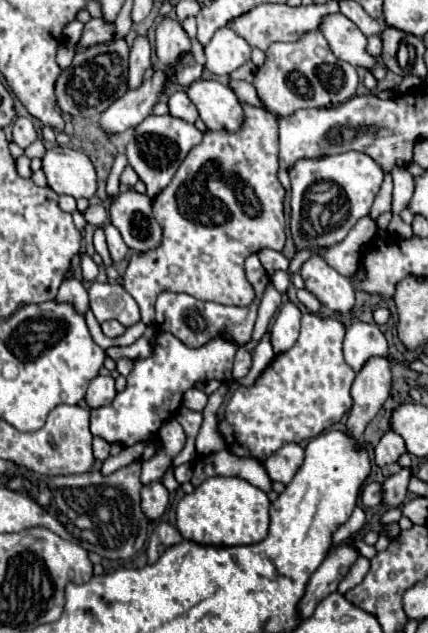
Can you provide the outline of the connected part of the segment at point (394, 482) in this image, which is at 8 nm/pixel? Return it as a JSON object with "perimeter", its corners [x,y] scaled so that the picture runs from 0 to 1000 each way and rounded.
{"perimeter":[[[939,739],[930,749],[911,752],[893,768],[897,768],[897,796],[911,799],[939,799],[949,777],[953,777],[953,761],[963,755],[958,739]]]}

